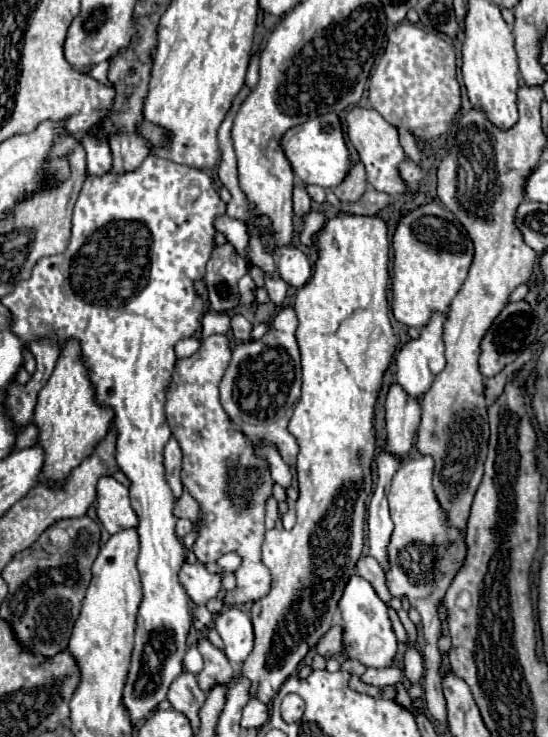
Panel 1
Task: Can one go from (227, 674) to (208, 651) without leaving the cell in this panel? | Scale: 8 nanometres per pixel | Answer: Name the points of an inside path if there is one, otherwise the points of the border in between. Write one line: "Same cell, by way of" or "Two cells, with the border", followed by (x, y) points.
Same cell, by way of (223, 664)

